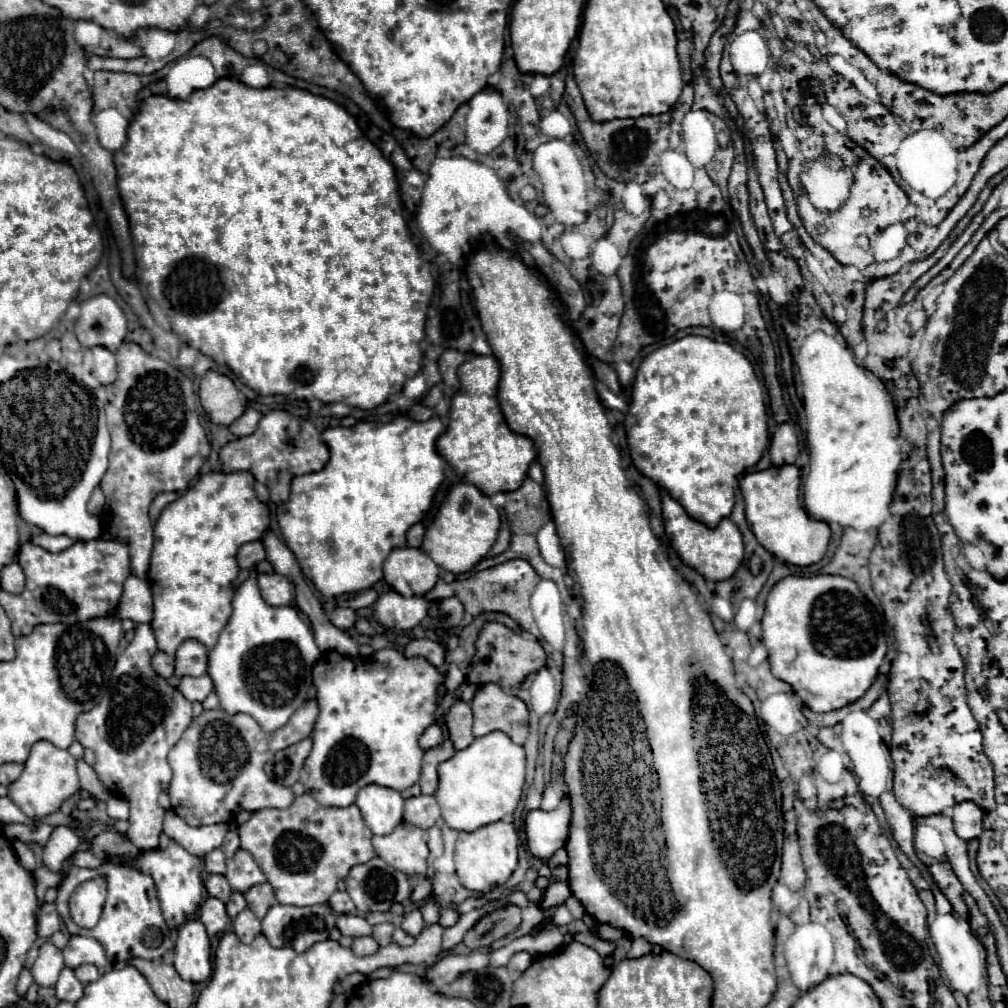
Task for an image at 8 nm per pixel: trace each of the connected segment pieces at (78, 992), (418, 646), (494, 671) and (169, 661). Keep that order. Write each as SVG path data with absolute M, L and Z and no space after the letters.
M64 968L56 982L56 998L66 1002L78 1002L82 994L84 994L84 986L80 984L80 980L74 976L70 968Z
M422 638L422 640L412 640L404 654L408 656L424 656L428 658L428 662L432 662L434 666L442 666L444 664L444 648L438 644L438 642L432 642L428 638Z
M488 622L476 640L476 656L472 660L472 674L468 676L468 682L478 686L482 686L484 682L500 682L504 690L512 690L520 686L528 674L540 670L544 664L546 652L538 640L526 640L504 624Z
M156 652L154 658L152 658L152 668L162 678L170 678L174 674L174 656L164 654L164 652Z

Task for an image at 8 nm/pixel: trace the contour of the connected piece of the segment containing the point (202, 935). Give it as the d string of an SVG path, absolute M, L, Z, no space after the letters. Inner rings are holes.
M190 920L178 928L178 940L174 946L174 968L188 982L204 982L210 978L210 940L200 920Z

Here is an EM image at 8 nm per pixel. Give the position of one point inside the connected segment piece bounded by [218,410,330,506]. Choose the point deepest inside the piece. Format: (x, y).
(284, 446)

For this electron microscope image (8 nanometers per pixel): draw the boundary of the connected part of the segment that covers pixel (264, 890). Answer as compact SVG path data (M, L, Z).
M268 882L252 886L244 896L248 900L248 908L256 914L256 918L264 918L268 908L272 908L276 904L274 890L272 890L272 886Z

